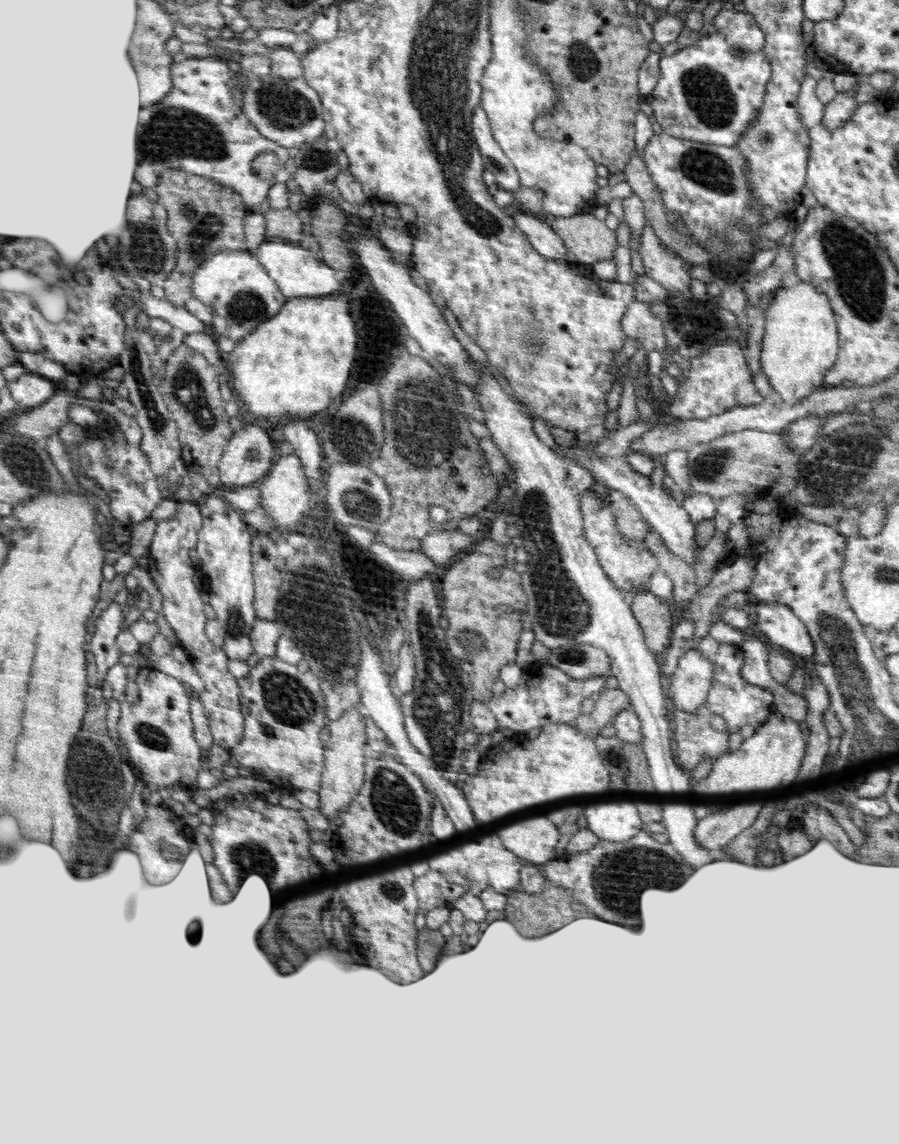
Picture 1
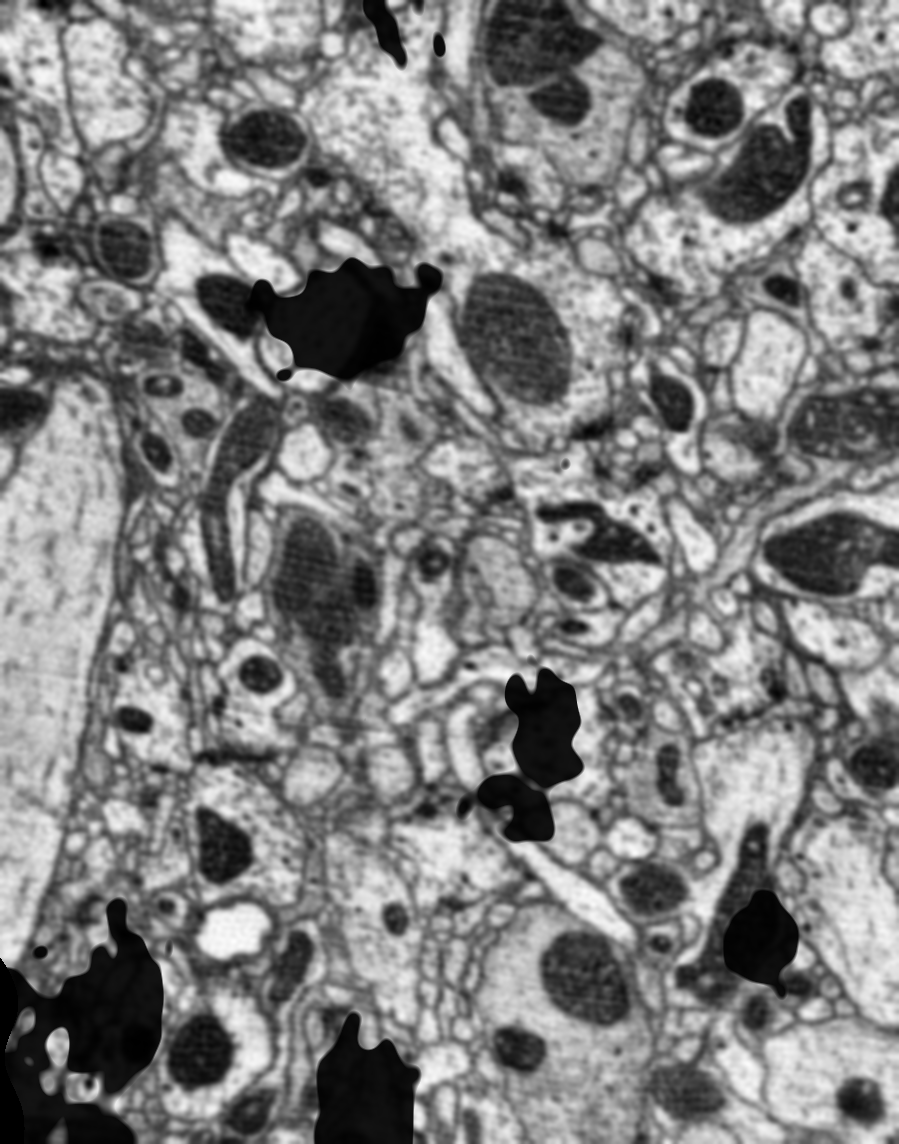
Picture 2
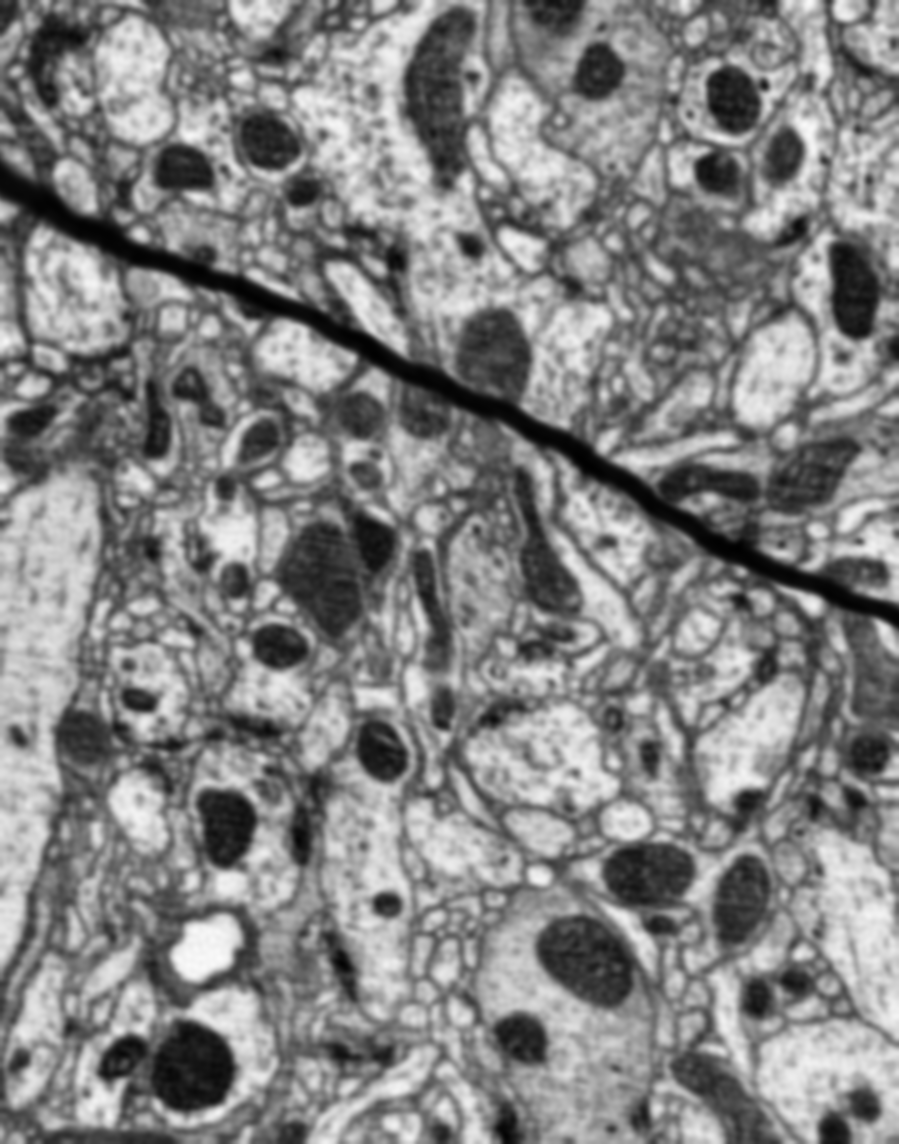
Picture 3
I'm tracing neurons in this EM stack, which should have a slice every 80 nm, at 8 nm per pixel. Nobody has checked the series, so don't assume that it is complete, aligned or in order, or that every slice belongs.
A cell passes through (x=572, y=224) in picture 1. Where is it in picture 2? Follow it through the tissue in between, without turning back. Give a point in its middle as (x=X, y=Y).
(x=601, y=258)

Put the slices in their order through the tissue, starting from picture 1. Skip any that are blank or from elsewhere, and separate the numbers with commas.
1, 3, 2

